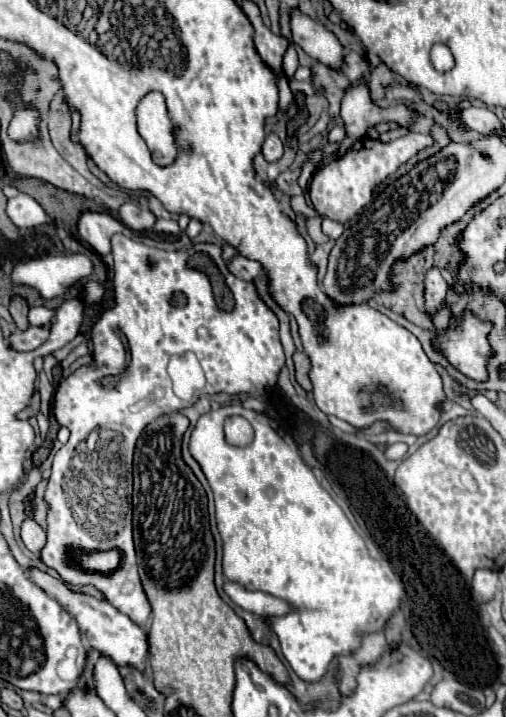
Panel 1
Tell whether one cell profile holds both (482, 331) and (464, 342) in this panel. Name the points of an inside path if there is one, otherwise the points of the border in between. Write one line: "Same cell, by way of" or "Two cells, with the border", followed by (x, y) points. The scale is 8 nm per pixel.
Same cell, by way of (471, 333)

